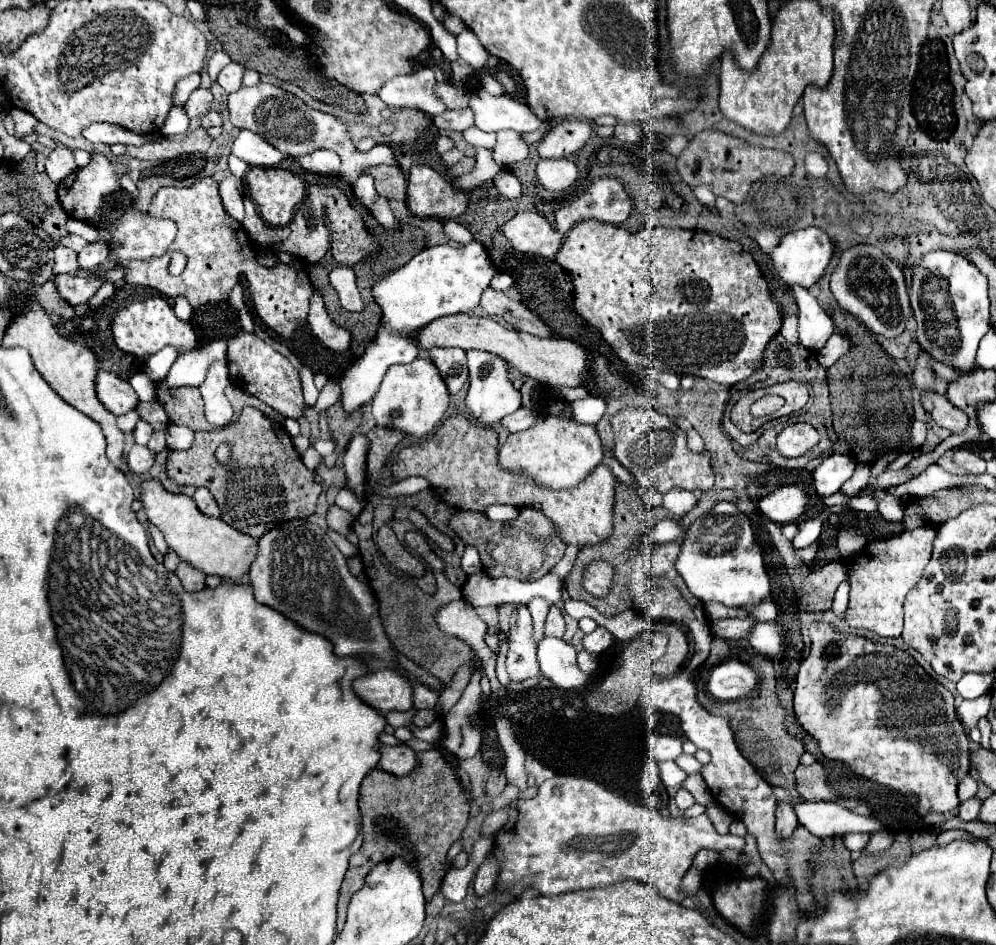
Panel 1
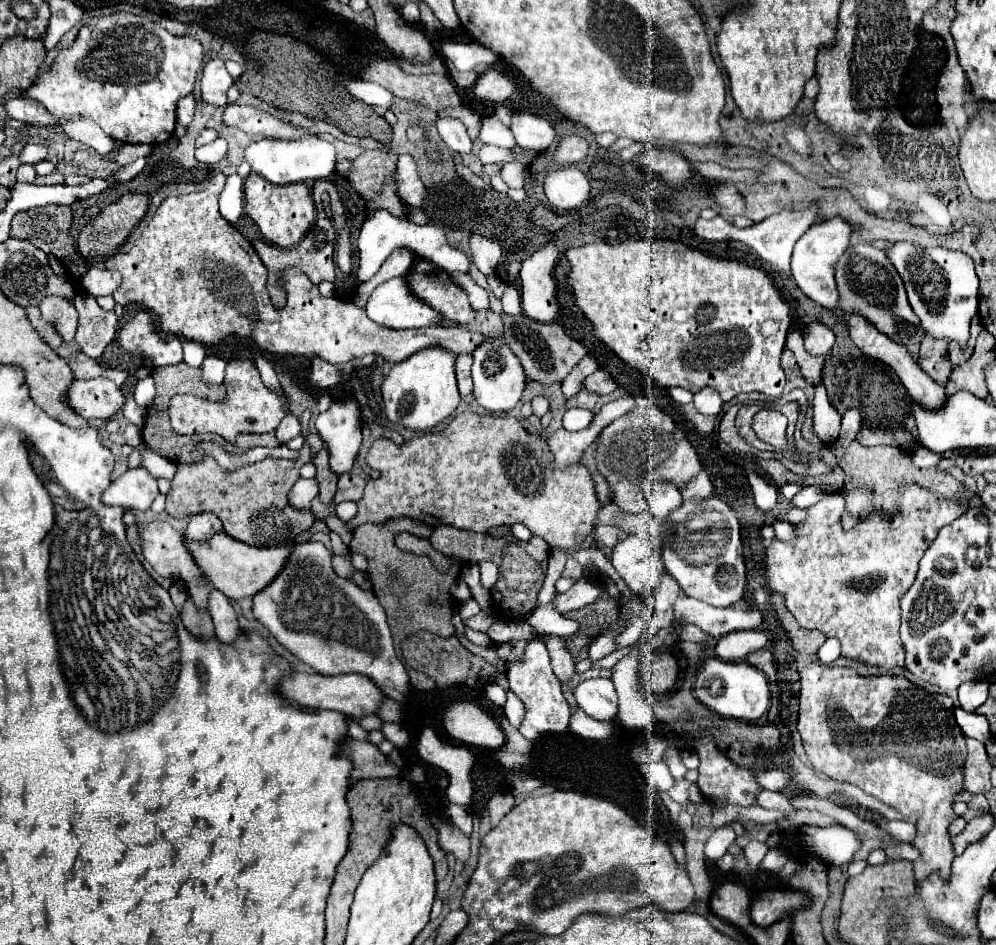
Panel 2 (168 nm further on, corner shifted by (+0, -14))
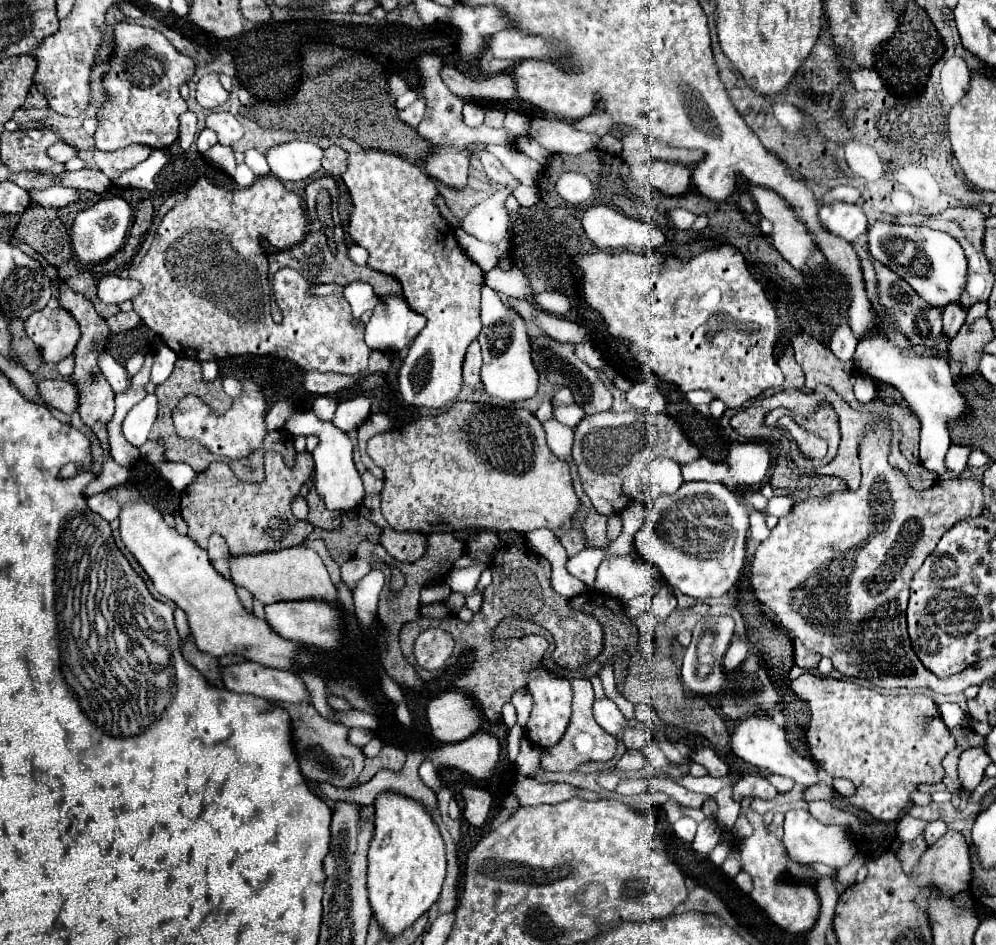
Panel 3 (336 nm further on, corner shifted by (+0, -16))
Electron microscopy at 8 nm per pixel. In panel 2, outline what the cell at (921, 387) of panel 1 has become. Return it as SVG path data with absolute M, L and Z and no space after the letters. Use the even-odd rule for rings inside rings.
M927 338L921 342L921 354L919 354L919 366L941 386L947 384L947 378L951 374L951 360L947 352L947 344L935 338Z

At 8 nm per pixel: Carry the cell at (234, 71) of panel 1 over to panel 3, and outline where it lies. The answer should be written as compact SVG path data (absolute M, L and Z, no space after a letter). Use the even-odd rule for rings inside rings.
M209 72L197 82L197 102L199 102L199 106L213 110L213 108L223 106L227 102L227 98L229 98L229 92L221 86L219 72Z

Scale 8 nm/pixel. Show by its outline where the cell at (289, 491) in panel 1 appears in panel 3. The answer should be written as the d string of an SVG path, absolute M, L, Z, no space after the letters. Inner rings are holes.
M309 452L297 454L295 466L287 468L281 454L265 454L265 480L257 484L241 482L223 462L211 462L197 478L181 492L181 516L187 524L187 536L205 548L209 534L217 532L227 540L233 556L257 554L263 550L281 550L299 546L313 530L307 520L297 520L289 502L297 496L301 484L313 470L313 456Z

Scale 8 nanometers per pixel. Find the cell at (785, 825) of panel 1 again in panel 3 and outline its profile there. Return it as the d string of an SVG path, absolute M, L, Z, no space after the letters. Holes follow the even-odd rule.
M747 774L741 782L733 786L733 800L743 802L745 798L761 798L761 800L773 800L777 796L777 790L773 784L763 776Z

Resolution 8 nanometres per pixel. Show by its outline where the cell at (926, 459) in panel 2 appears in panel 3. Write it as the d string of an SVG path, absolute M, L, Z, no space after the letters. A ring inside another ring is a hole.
M951 446L949 452L947 452L947 458L945 458L945 466L949 470L953 470L955 474L963 472L967 468L967 456L969 456L971 448L965 448L965 446Z

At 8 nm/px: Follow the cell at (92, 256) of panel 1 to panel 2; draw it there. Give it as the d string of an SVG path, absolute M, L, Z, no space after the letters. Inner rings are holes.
M89 268L89 272L81 280L83 290L91 296L109 296L117 286L121 286L121 274L105 270L105 268Z

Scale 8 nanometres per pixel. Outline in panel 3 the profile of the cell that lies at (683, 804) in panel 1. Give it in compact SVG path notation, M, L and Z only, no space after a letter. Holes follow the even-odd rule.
M683 816L679 818L675 824L673 824L673 830L677 834L677 838L681 838L685 844L691 844L693 838L695 838L695 830L697 830L697 822L691 820L689 816Z

